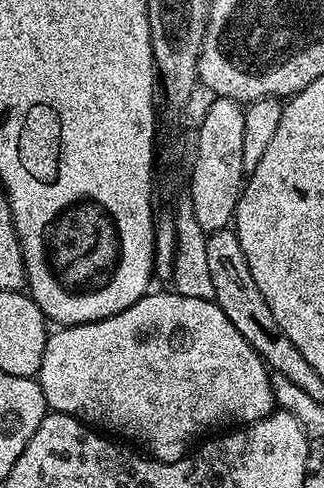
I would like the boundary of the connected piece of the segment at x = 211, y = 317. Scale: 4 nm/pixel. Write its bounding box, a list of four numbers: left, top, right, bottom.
[38,290,276,464]

